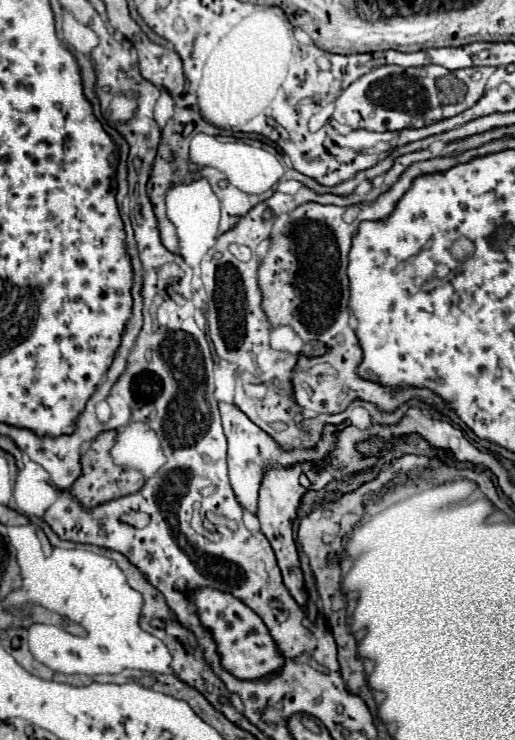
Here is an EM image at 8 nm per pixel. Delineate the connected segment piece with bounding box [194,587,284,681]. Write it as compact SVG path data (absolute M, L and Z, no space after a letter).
M198 589L194 593L194 603L198 605L198 615L202 615L202 623L214 631L214 639L218 639L218 651L222 655L222 665L238 679L264 679L268 675L280 673L284 667L284 655L278 651L276 641L272 639L264 621L246 607L240 599L230 593L214 591L214 589Z

